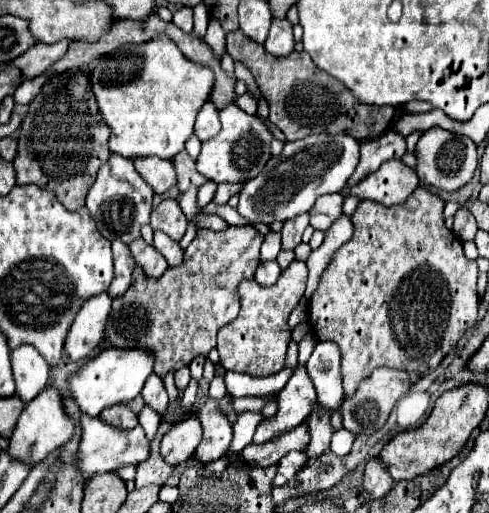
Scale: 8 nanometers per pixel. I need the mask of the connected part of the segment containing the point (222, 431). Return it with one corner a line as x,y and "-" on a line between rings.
205,399
197,405
195,413
203,423
203,439
195,451
195,457
203,463
221,459
233,441
233,427
225,415
215,407
213,399

